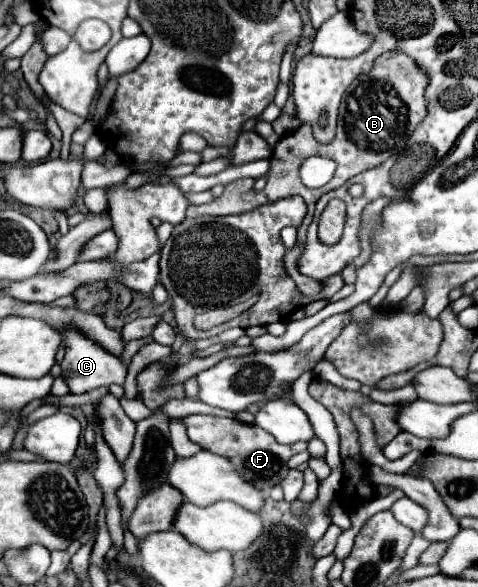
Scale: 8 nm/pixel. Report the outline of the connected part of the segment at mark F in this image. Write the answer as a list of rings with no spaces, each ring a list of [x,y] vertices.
[[[193,414],[193,416],[183,418],[183,422],[187,426],[187,436],[191,442],[199,444],[207,452],[215,452],[215,454],[227,458],[235,466],[237,474],[243,476],[243,480],[247,480],[249,484],[253,484],[255,488],[259,488],[263,492],[267,492],[273,486],[283,482],[287,472],[291,470],[287,466],[287,462],[293,454],[307,450],[305,442],[295,442],[295,444],[287,444],[287,446],[279,444],[263,428],[259,428],[255,424],[241,424],[235,418],[217,418],[217,416]]]

